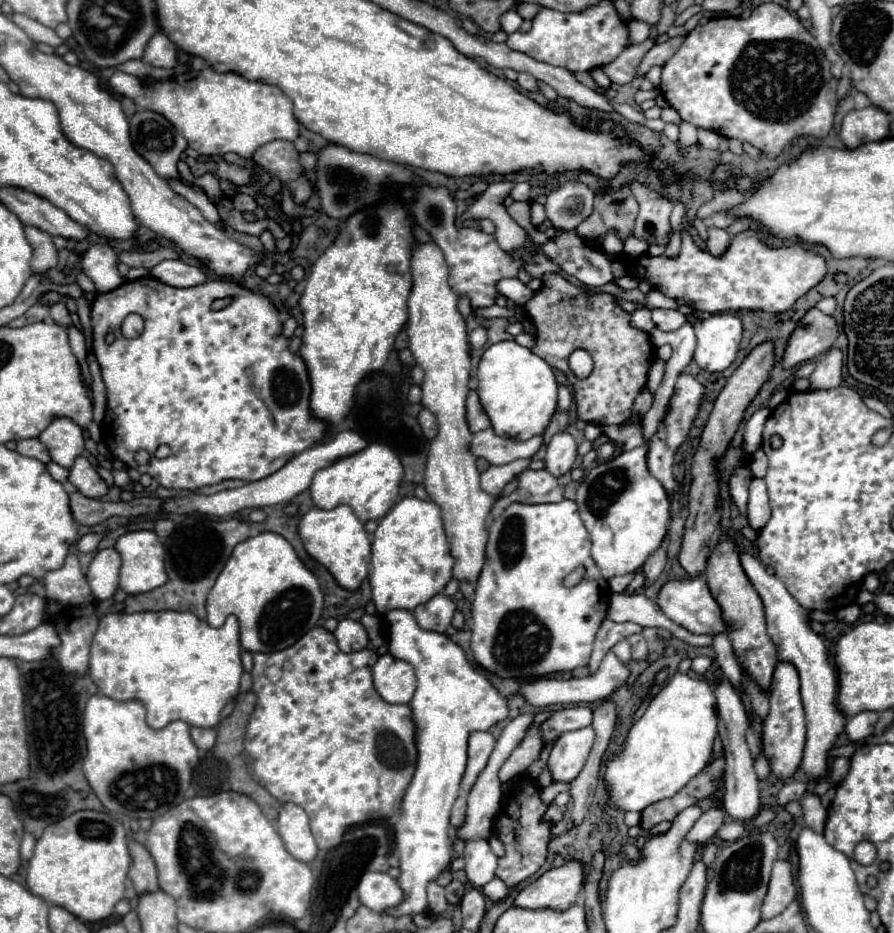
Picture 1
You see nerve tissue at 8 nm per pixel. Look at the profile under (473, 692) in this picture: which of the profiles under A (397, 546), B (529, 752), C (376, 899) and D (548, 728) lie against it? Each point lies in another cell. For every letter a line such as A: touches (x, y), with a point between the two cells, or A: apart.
A: touches (397, 609)
B: apart
C: touches (403, 896)
D: apart

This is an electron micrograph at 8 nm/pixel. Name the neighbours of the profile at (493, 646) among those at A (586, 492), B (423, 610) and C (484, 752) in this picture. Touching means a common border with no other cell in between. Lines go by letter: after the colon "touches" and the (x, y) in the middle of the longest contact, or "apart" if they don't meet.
A: touches (589, 538)
B: apart
C: apart

